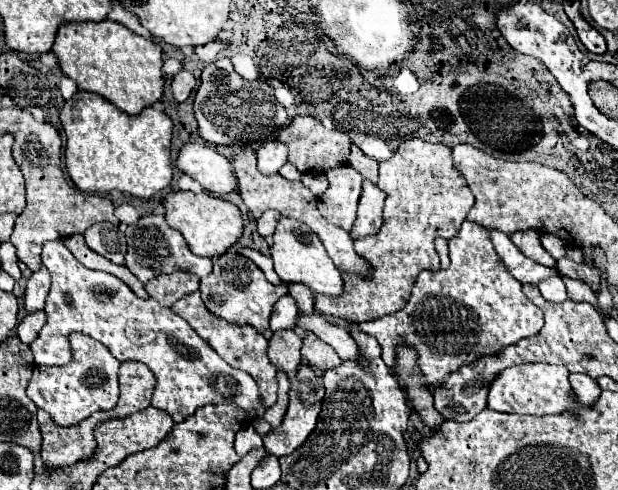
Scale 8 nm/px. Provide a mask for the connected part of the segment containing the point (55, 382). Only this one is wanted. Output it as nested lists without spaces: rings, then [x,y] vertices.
[[[71,333],[71,361],[61,367],[35,367],[27,385],[27,397],[41,409],[45,409],[57,425],[77,425],[95,411],[109,411],[119,399],[119,361],[109,353],[105,345],[89,335]]]

